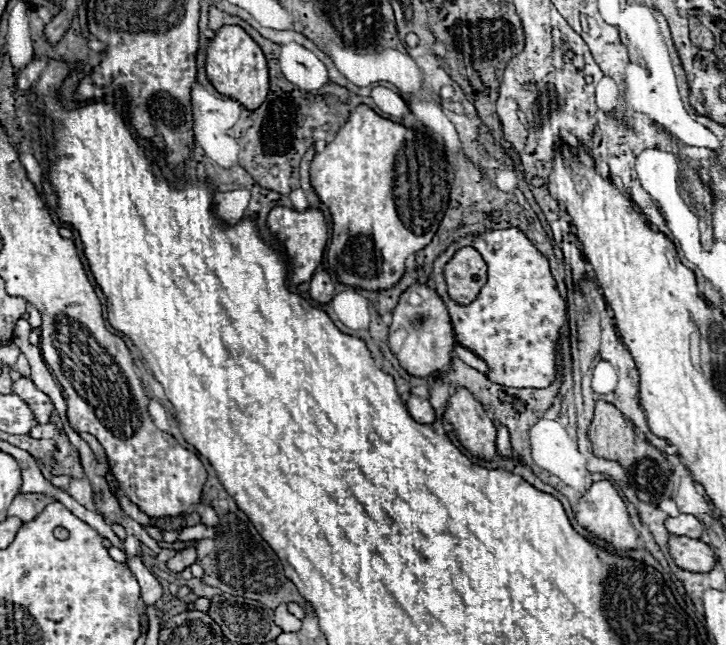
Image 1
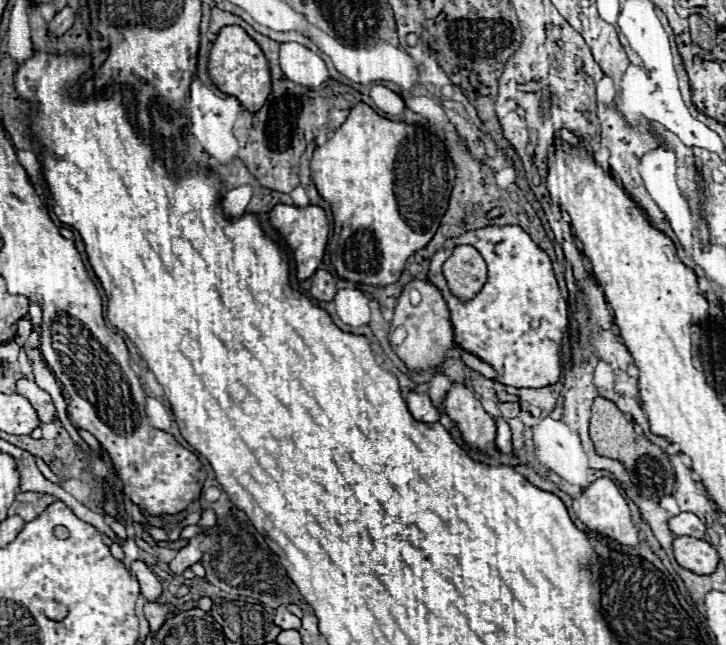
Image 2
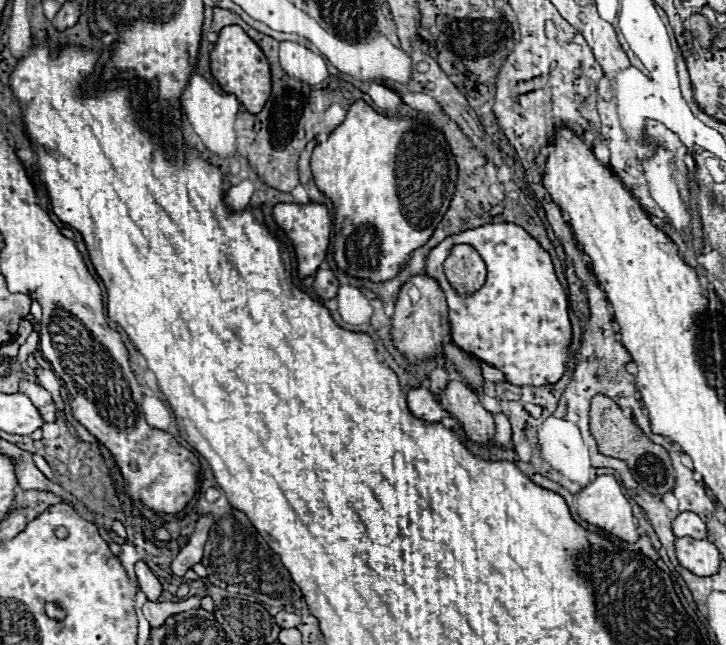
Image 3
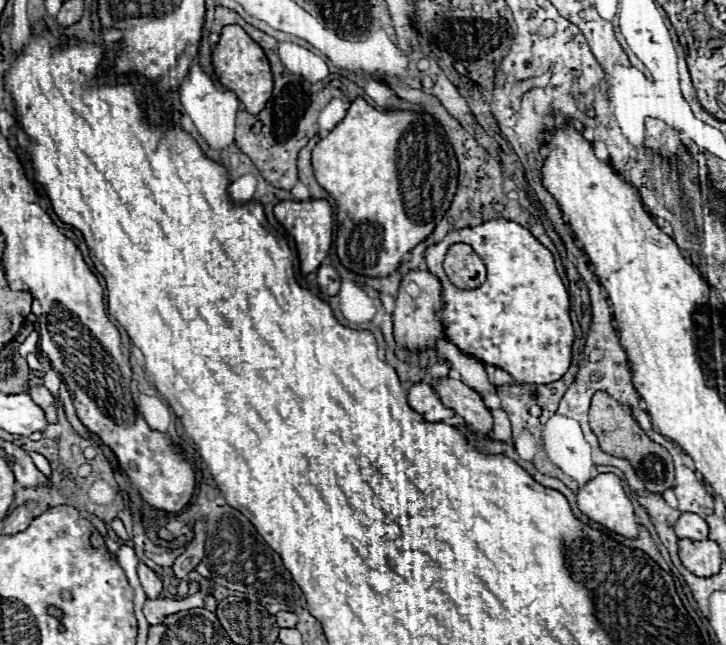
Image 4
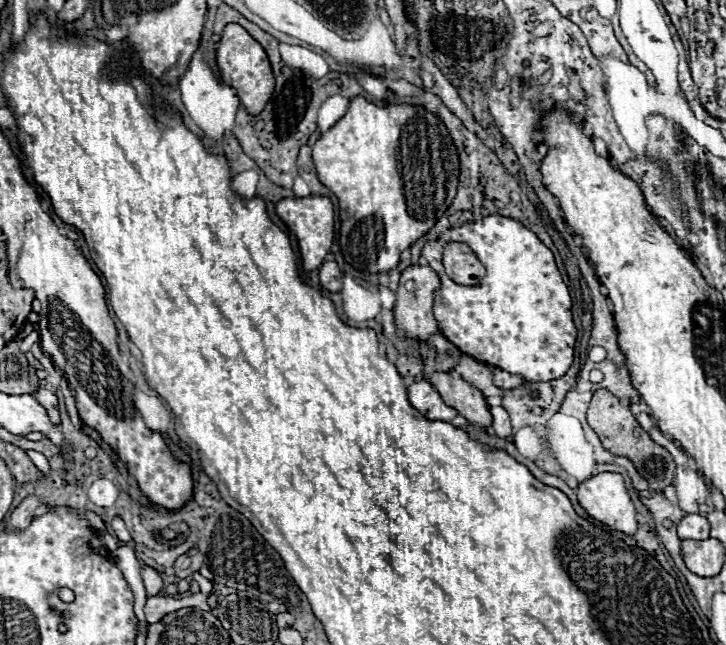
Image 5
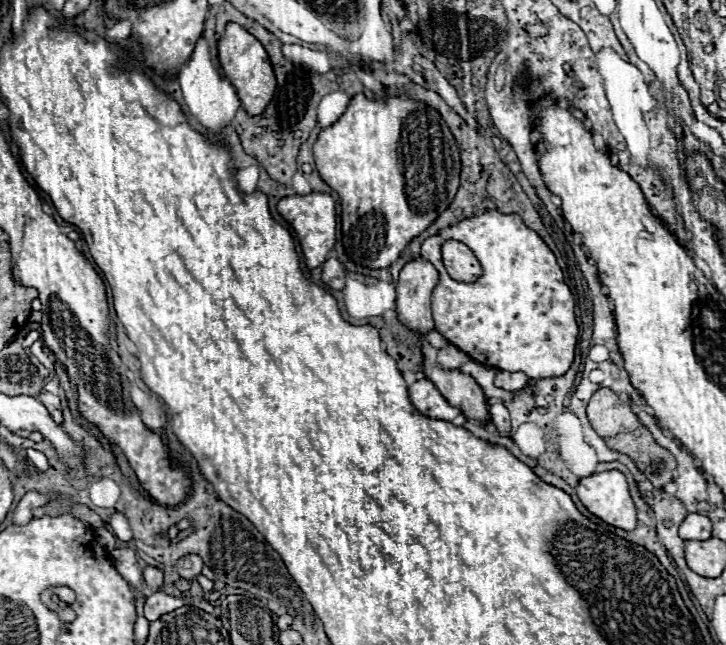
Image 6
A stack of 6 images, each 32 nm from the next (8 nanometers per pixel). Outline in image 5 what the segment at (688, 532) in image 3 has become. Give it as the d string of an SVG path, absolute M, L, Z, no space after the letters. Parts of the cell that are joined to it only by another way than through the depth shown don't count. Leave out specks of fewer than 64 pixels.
M686 514L678 524L678 536L682 540L708 540L710 522L700 514Z

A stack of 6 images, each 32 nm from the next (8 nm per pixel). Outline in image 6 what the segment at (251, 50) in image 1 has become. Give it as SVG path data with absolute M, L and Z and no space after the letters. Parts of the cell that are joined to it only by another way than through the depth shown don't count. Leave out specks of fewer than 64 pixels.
M228 24L226 32L222 34L218 42L218 56L220 56L224 76L234 84L244 110L250 116L262 114L276 92L276 76L274 76L274 70L264 46L246 28L238 24Z

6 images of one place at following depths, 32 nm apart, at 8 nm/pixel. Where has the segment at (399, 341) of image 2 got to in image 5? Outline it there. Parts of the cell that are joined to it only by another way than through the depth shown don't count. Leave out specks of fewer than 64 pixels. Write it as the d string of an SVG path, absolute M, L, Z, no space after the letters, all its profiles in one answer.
M412 264L402 272L400 284L398 284L398 290L396 290L396 308L394 308L394 316L396 316L400 336L408 336L408 338L416 338L420 342L426 342L428 336L438 334L438 324L432 316L434 290L438 288L438 284L440 284L438 274L428 264L426 266Z

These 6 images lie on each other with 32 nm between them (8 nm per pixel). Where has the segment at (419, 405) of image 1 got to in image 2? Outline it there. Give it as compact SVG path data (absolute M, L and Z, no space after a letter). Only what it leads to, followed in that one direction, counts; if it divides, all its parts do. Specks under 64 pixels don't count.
M410 392L406 396L406 402L408 402L408 410L412 412L412 416L416 420L422 420L422 422L436 422L442 418L444 412L440 412L428 394L424 392Z

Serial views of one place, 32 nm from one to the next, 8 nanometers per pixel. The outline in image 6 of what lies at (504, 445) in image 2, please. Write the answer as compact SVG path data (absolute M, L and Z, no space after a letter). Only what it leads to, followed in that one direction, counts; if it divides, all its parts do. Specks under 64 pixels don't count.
M502 402L492 404L490 406L490 416L492 416L492 422L498 428L498 432L504 434L504 436L508 436L510 434L510 416L508 416L506 406Z

